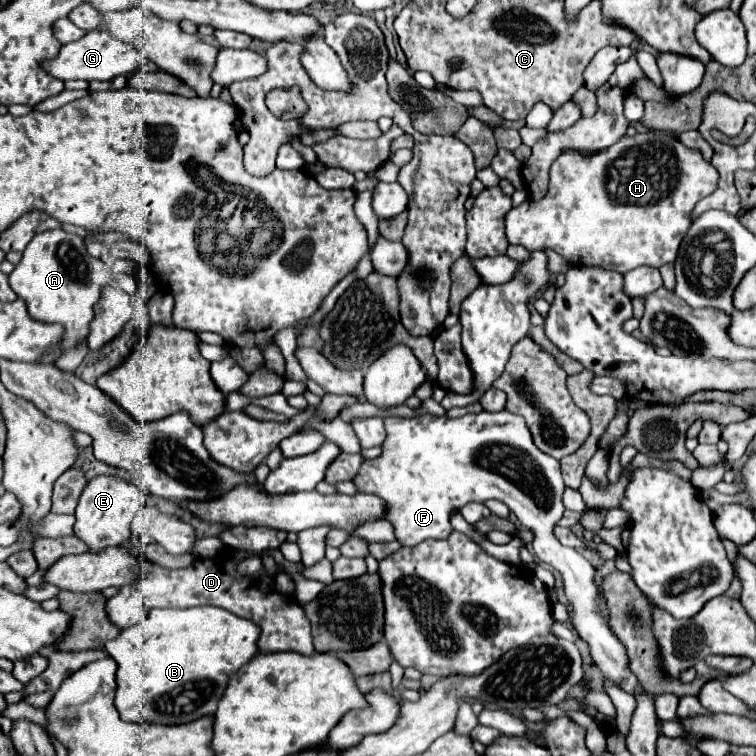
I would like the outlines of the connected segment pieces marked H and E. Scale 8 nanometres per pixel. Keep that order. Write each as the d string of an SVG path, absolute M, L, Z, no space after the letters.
M655 130L639 132L639 134L635 134L635 136L623 136L617 144L613 144L611 148L607 148L607 150L595 154L595 156L581 156L581 154L577 154L577 152L573 152L573 150L563 152L563 154L553 162L551 172L549 172L549 178L551 178L551 180L549 180L549 192L545 194L543 200L539 200L539 202L529 202L529 200L525 200L521 206L509 210L509 214L505 216L507 240L509 240L511 244L521 244L521 246L525 246L527 250L545 250L545 248L549 248L549 250L557 252L559 256L563 256L563 258L565 258L567 262L571 262L571 264L599 266L599 268L615 270L615 272L621 272L621 274L633 270L633 268L637 268L637 266L645 266L645 264L647 264L647 266L661 268L663 264L675 262L677 252L679 252L679 244L681 244L681 240L685 238L685 234L687 234L687 230L689 230L689 226L691 226L689 214L691 214L693 206L695 206L701 198L713 194L713 192L717 190L717 180L719 180L717 172L715 172L713 166L701 156L701 152L697 152L697 150L693 150L693 148L685 148L685 144L681 144L671 132L655 132Z
M95 476L85 486L77 510L75 510L75 534L91 548L91 552L99 552L107 546L123 544L129 538L129 524L135 516L135 512L143 506L143 494L141 490L117 476Z

